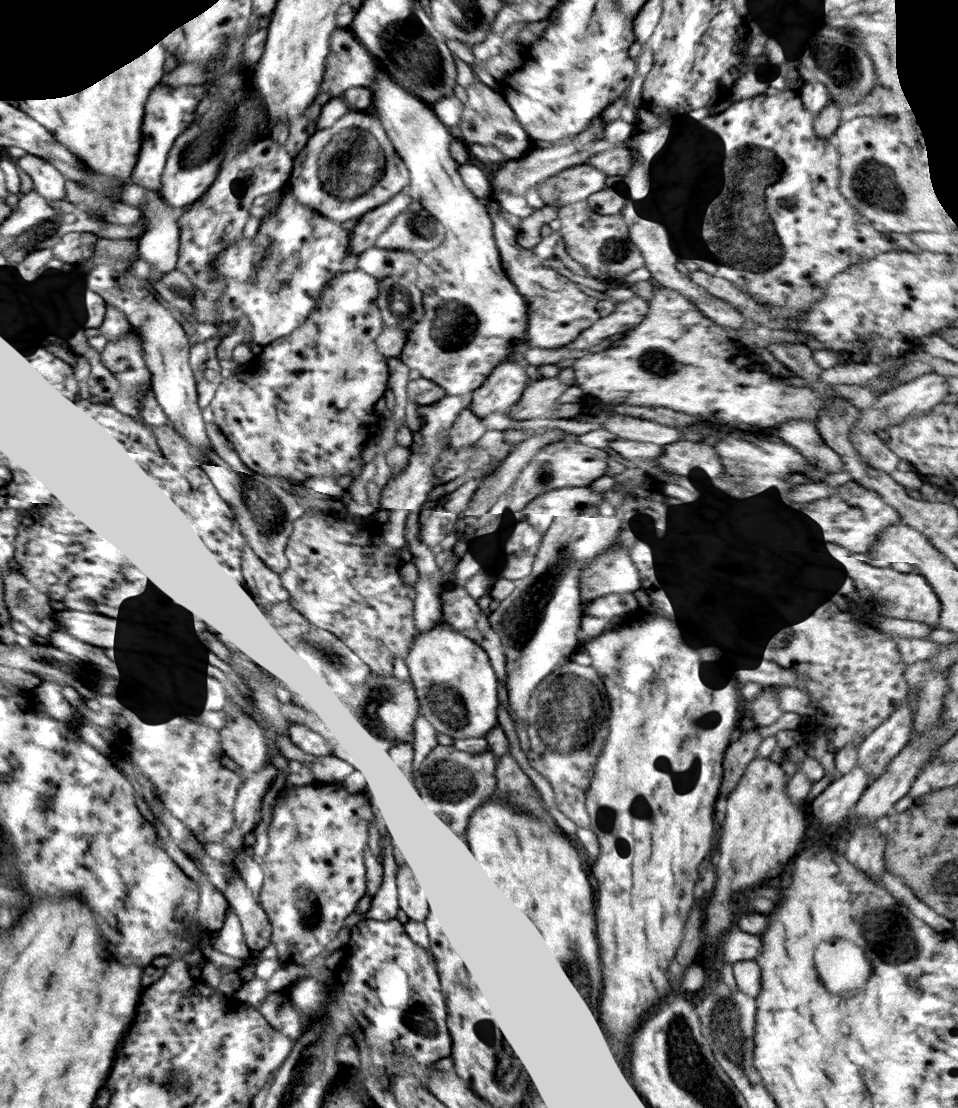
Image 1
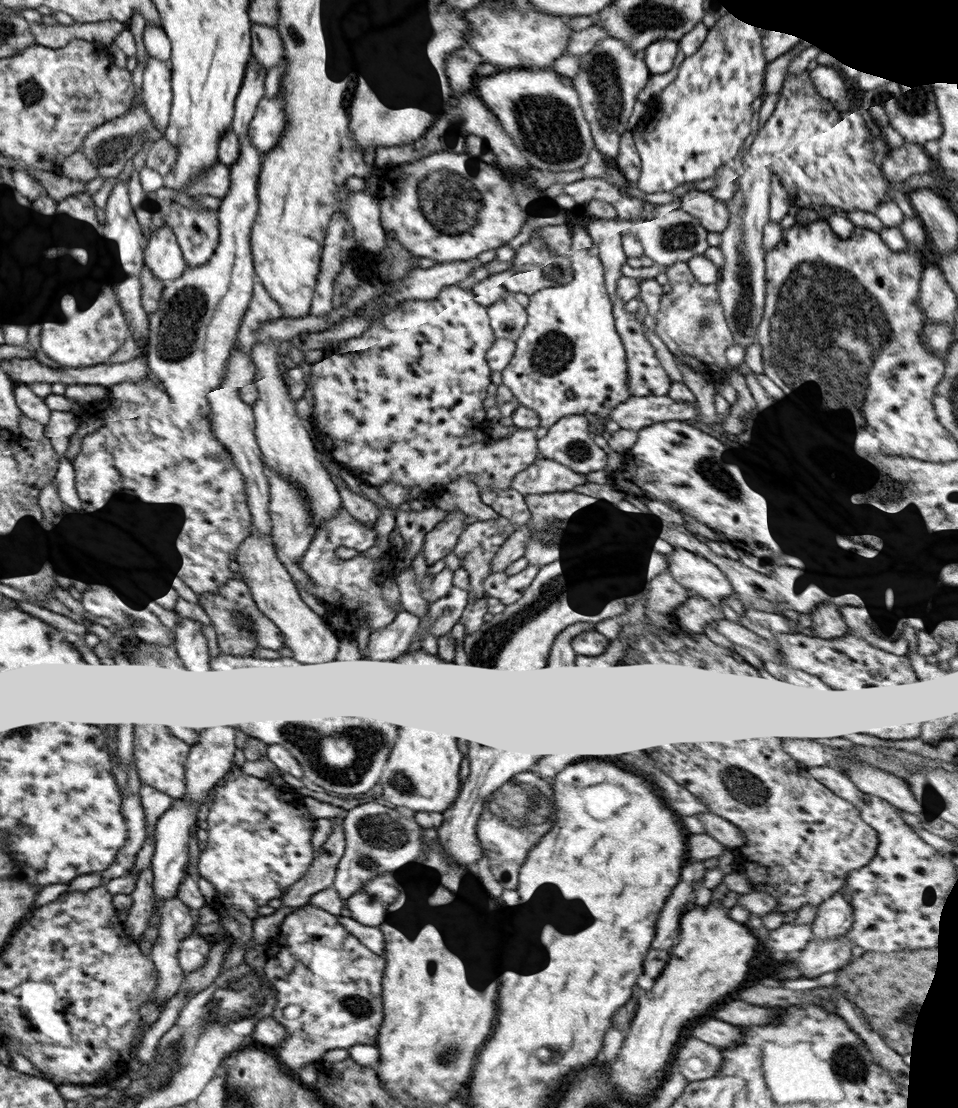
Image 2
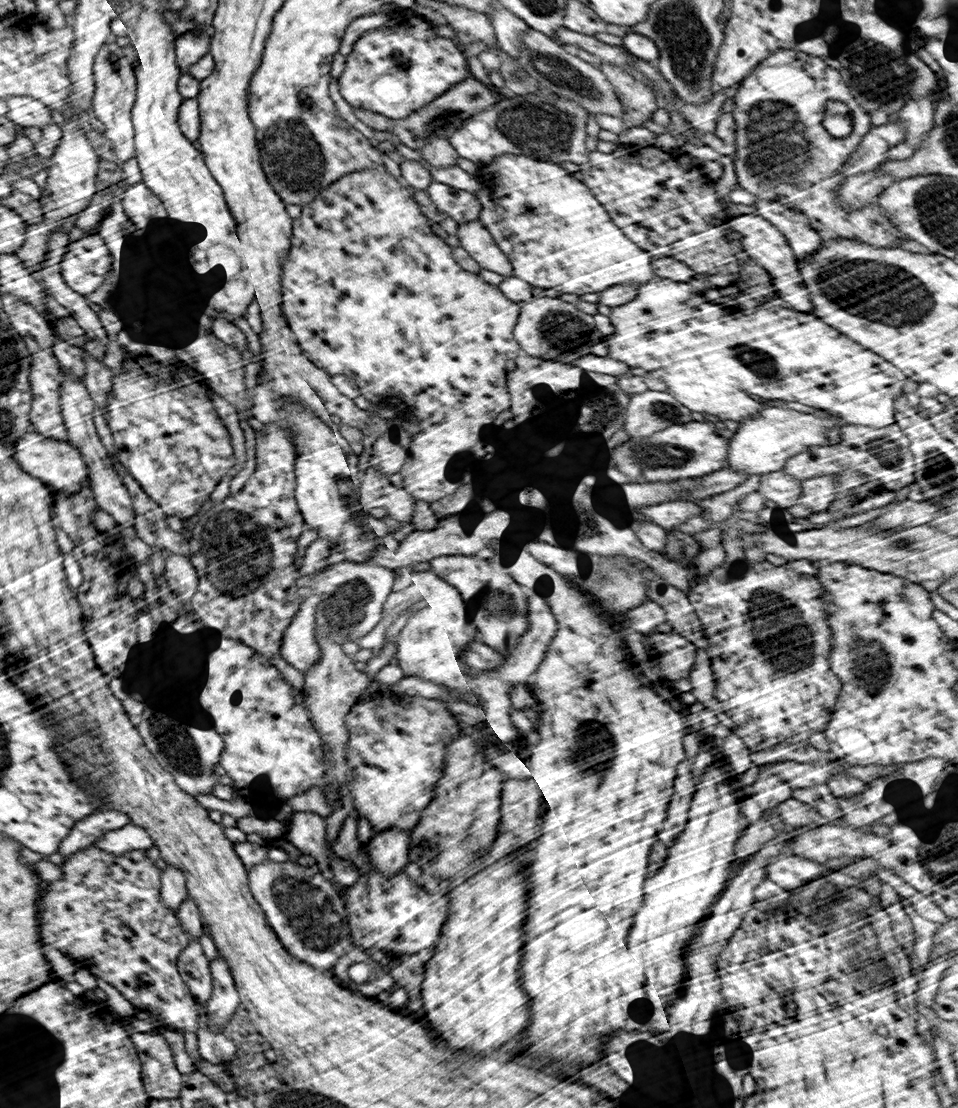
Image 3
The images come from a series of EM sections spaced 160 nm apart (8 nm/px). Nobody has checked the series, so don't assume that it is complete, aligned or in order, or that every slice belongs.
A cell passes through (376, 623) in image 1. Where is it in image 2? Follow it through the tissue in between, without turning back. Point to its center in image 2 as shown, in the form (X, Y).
(351, 589)

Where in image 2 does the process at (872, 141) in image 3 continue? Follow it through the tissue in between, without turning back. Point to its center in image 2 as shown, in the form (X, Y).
(938, 300)

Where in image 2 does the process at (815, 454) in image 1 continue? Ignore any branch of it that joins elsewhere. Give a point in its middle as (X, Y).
(828, 623)

